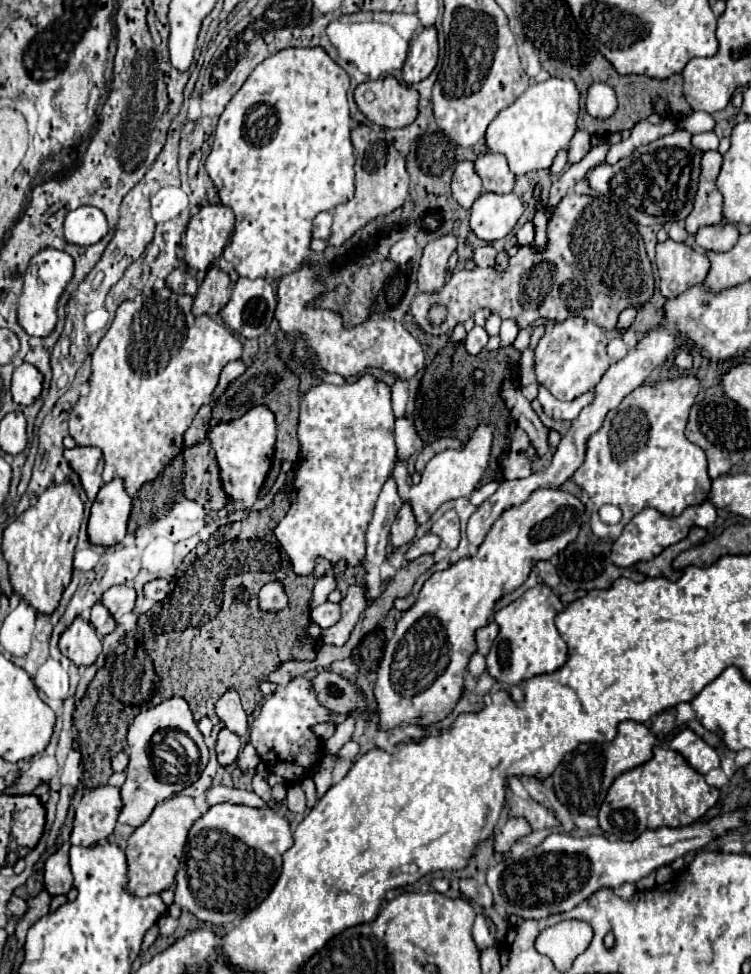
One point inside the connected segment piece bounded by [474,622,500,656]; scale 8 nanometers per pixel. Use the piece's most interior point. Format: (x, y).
(485, 636)

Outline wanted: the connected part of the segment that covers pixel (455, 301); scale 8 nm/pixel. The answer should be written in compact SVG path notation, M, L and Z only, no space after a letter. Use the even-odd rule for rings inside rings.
M568 194L568 196L564 196L564 198L560 200L560 204L554 208L552 218L548 220L548 230L546 230L546 234L548 234L548 244L546 244L544 250L536 250L532 244L530 244L530 246L524 246L524 248L520 246L520 248L518 248L518 254L510 258L510 266L508 266L508 270L506 270L504 274L498 274L494 268L474 268L472 272L470 272L470 270L454 272L454 274L448 278L448 282L440 288L440 292L418 294L418 296L414 298L414 302L412 302L412 316L414 316L414 320L420 324L420 328L422 328L424 332L434 334L434 336L440 336L440 334L444 334L444 332L452 332L452 328L454 328L456 324L464 324L464 322L466 322L468 318L472 318L474 312L480 310L480 308L488 308L492 314L498 314L502 320L508 320L508 318L514 320L514 322L518 324L518 328L528 328L528 326L532 326L534 322L542 322L542 320L544 320L544 322L562 322L562 320L566 320L568 316L580 316L580 318L584 318L584 320L592 320L594 324L598 324L598 326L604 328L606 332L608 332L608 330L614 330L614 328L616 328L616 322L618 322L618 316L620 316L622 310L626 310L626 308L630 308L630 306L640 308L640 306L644 306L646 302L650 302L650 298L652 298L652 294L654 294L652 264L650 264L650 260L648 260L648 256L646 256L642 236L638 234L638 228L636 228L636 226L628 226L628 224L632 224L632 220L630 220L628 216L622 216L608 200L604 200L604 198L592 198L592 196L580 196L580 194ZM432 304L442 304L442 306L446 308L446 320L444 320L442 324L438 324L438 326L434 326L434 324L428 320L428 310L432 308Z

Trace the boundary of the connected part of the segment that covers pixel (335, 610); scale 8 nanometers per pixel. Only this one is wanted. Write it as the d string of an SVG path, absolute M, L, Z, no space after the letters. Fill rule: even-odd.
M324 602L322 606L312 610L312 620L320 626L320 628L330 628L332 624L336 624L340 620L340 604L332 604L332 602Z

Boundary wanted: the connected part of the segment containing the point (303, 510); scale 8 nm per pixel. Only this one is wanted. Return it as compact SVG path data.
M364 374L358 380L342 386L320 382L312 386L300 398L300 462L296 468L294 490L288 514L276 526L276 538L292 560L294 572L300 576L312 574L314 560L318 556L336 564L344 560L348 566L364 562L364 536L372 520L372 508L378 494L394 470L396 444L394 444L394 412L390 402L390 386L372 374Z

